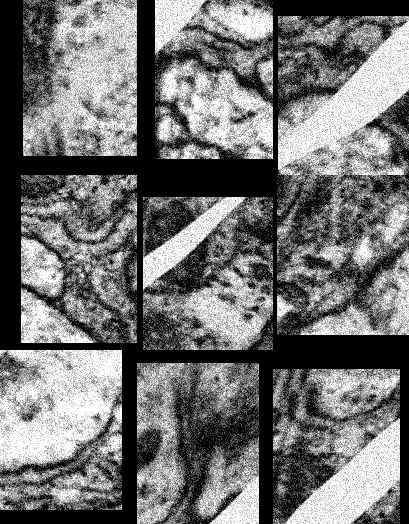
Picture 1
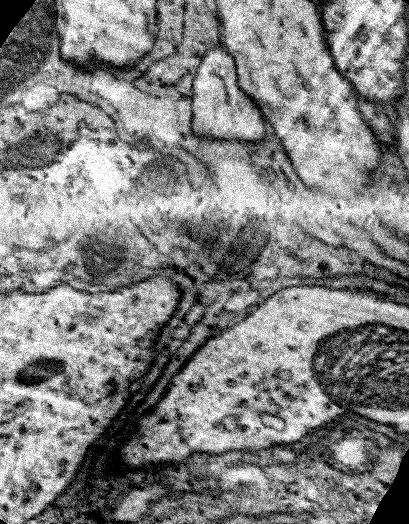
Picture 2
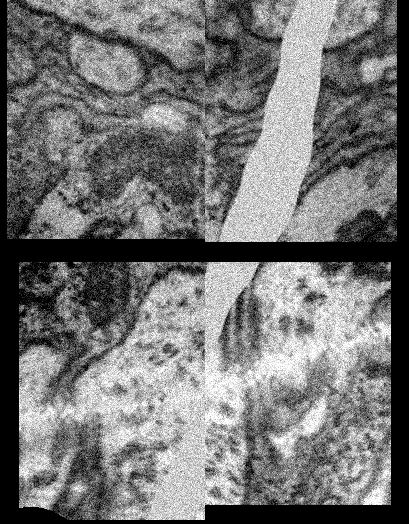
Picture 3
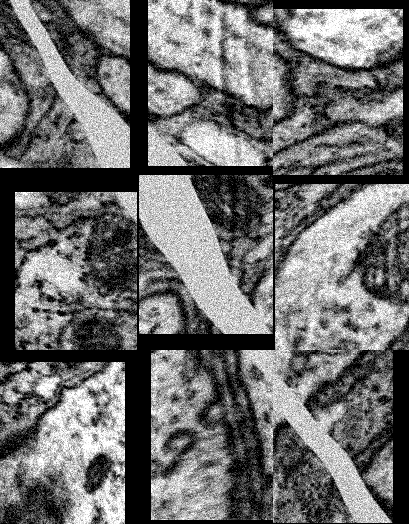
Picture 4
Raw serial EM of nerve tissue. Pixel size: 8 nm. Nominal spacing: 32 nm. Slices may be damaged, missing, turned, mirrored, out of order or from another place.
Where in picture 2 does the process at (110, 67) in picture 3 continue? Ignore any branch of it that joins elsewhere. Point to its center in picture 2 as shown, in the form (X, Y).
(221, 110)

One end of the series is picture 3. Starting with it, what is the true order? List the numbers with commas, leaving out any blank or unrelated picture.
3, 1, 4, 2

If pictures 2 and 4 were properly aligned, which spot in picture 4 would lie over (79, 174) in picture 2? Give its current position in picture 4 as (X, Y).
(41, 284)

